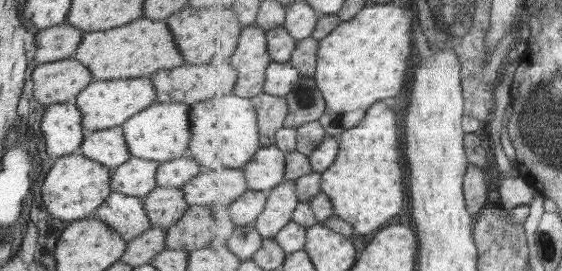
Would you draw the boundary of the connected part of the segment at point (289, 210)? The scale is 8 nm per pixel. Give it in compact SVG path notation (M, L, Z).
M287 180L278 188L269 190L269 202L255 226L262 235L277 238L289 223L294 221L294 212L303 202L298 193L297 180Z

